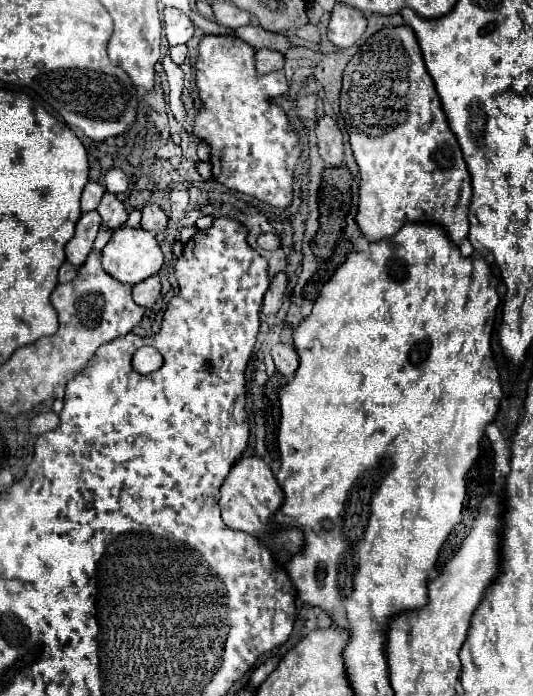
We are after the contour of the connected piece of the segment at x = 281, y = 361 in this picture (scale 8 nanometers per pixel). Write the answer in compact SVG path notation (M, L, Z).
M275 344L271 348L271 356L273 356L273 362L277 366L277 370L291 378L299 366L299 360L297 360L297 354L295 354L295 348L289 346L289 344Z

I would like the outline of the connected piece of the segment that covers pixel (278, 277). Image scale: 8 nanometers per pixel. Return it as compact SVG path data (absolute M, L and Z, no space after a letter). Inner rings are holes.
M277 272L271 280L269 290L265 292L265 300L263 300L263 312L265 314L277 314L277 310L281 308L285 288L287 288L287 276L283 272Z

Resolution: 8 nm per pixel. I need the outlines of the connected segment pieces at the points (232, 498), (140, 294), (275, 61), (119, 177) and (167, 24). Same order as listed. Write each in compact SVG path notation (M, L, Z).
M247 456L237 460L221 486L221 498L219 498L221 518L233 530L243 530L253 536L265 534L269 530L271 516L279 510L281 504L283 504L283 492L275 482L271 468L259 456Z
M155 274L155 276L149 276L149 280L143 280L141 284L133 286L133 300L143 308L151 308L159 292L161 292L161 282L159 282L159 276Z
M264 48L256 51L255 62L257 72L259 74L267 74L283 69L285 58L279 52Z
M111 168L111 170L107 170L107 174L105 174L105 188L109 190L109 192L113 192L113 194L119 194L119 192L127 192L127 176L125 176L125 172L123 170L119 170L119 168Z
M177 8L163 10L163 32L169 40L169 46L187 44L193 36L193 22Z

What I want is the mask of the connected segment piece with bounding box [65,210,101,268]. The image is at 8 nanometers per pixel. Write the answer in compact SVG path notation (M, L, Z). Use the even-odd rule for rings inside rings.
M97 210L81 214L81 218L79 218L79 222L77 222L77 226L75 226L75 234L73 234L73 238L67 242L67 246L65 246L67 260L69 260L75 268L79 268L79 266L85 262L87 254L91 252L91 246L93 246L93 242L95 242L95 238L97 238L99 226L101 226L101 216L99 216Z

